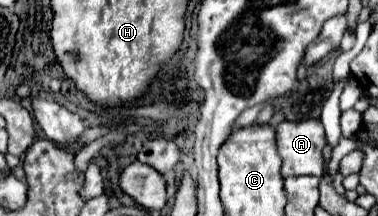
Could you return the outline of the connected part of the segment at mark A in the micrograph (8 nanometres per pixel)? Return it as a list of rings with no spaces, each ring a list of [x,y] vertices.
[[[316,119],[280,123],[276,127],[278,153],[282,157],[282,177],[322,175],[322,123]]]

